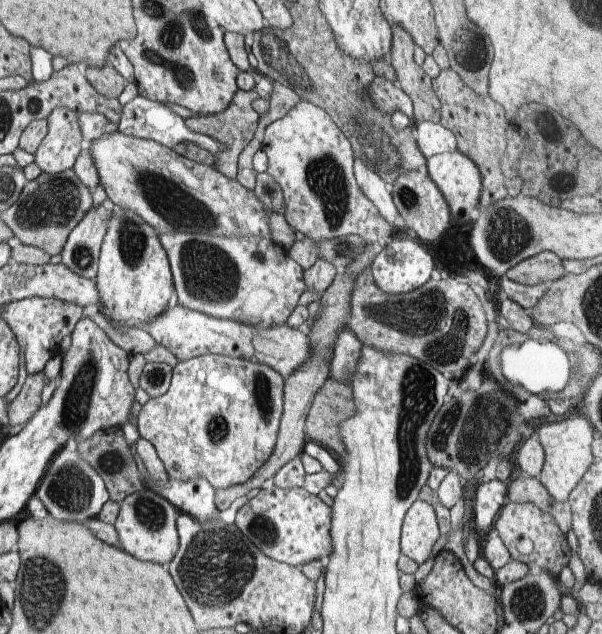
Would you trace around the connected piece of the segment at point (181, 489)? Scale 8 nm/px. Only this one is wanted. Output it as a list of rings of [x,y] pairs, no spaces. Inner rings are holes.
[[[141,437],[137,442],[137,452],[143,459],[145,470],[149,473],[149,480],[144,480],[145,487],[166,498],[177,510],[194,516],[200,521],[212,521],[219,518],[216,505],[216,490],[205,479],[188,480],[186,483],[172,479],[164,469],[163,463],[157,454],[156,448],[146,438]]]

